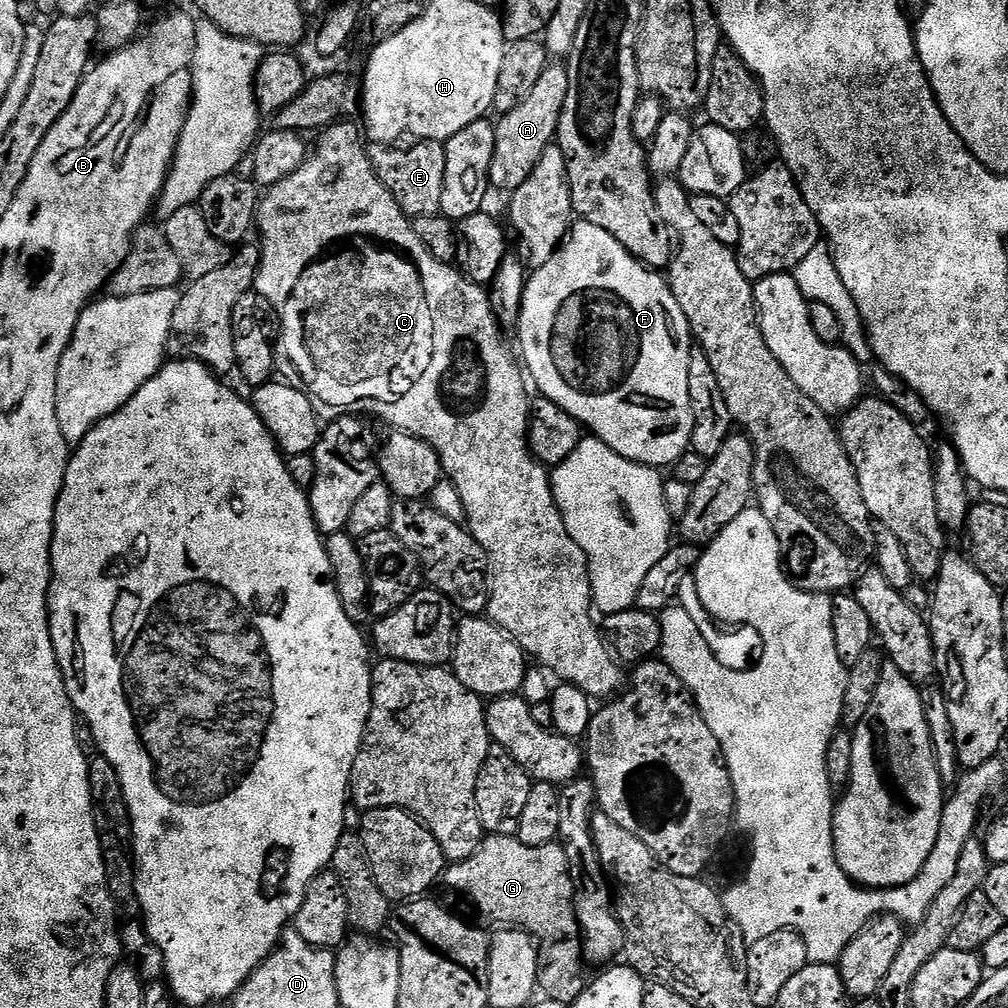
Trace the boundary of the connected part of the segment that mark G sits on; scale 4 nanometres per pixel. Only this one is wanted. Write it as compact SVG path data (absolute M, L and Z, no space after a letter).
M488 834L470 858L449 863L442 880L454 891L465 892L490 923L522 928L532 936L540 949L536 982L547 999L570 1006L582 994L586 961L576 917L576 885L570 878L570 862L563 844L526 846L516 834Z

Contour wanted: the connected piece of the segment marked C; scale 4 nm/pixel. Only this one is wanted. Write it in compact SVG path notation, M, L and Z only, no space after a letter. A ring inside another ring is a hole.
M392 250L389 256L384 252L378 253L376 260L370 261L369 264L339 264L336 260L328 259L321 258L308 267L302 274L298 286L294 286L290 298L282 306L282 312L284 312L284 348L288 351L293 366L300 371L301 378L305 380L303 383L309 389L317 388L322 399L332 400L333 406L340 408L336 410L351 409L348 407L351 406L352 400L395 401L407 394L414 386L414 382L418 382L418 378L422 378L422 374L426 374L426 370L434 358L434 318L430 310L430 302L426 298L420 270L412 263L411 259L405 258L396 250Z

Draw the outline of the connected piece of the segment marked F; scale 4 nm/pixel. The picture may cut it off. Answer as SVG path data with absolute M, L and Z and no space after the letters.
M581 219L578 222L571 225L571 231L567 235L567 239L563 241L563 244L557 249L554 255L550 258L548 262L541 268L535 269L528 276L528 285L524 288L524 301L520 307L520 323L518 325L518 333L520 332L520 348L524 351L524 360L522 356L522 364L526 369L527 375L530 377L531 383L534 385L536 383L536 388L541 397L545 400L552 400L558 406L562 406L564 410L571 414L576 420L580 421L581 425L585 429L588 428L593 437L602 441L603 444L609 444L610 447L615 450L619 456L625 456L628 460L634 461L636 464L647 464L650 468L655 468L657 470L664 470L664 467L675 465L677 460L682 458L684 452L689 451L692 446L692 435L694 434L694 428L696 426L696 411L692 408L692 391L690 390L690 378L694 374L694 368L692 368L692 344L694 346L694 337L692 334L692 325L689 324L686 314L682 310L682 306L678 306L678 298L674 298L672 293L672 287L668 285L667 279L659 271L653 270L647 264L638 260L627 248L624 247L624 244L618 240L618 238L611 235L597 224L591 224L589 220Z

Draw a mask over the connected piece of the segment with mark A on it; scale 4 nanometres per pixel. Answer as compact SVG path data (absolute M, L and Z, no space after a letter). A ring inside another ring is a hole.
M560 62L549 63L542 78L538 78L538 86L534 86L534 90L530 90L530 94L526 94L526 98L519 104L511 105L505 111L508 113L498 120L494 162L490 164L488 175L493 189L501 188L506 194L512 194L516 188L521 187L530 174L534 173L534 168L538 165L546 148L552 146L557 139L560 120L570 104L574 76L573 73L571 76L562 65L556 63Z

